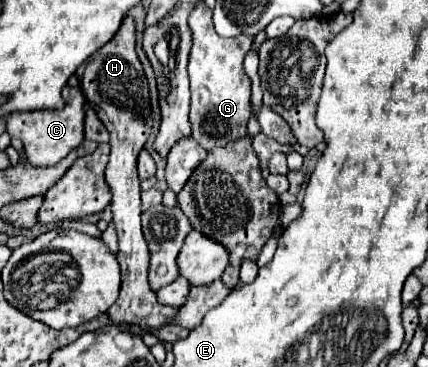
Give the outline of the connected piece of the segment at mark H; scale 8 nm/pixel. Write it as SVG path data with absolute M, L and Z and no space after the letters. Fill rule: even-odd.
M125 16L123 26L115 34L111 42L99 48L85 64L85 72L81 78L81 90L91 108L95 108L99 120L105 124L111 134L111 158L105 170L105 180L111 186L113 202L113 224L119 238L119 266L121 266L121 294L115 304L107 310L111 320L117 324L139 324L141 328L155 328L161 324L169 324L177 316L177 308L159 304L155 292L151 292L147 282L149 270L149 248L141 232L141 180L135 172L137 156L143 150L151 128L153 114L149 102L149 84L143 72L143 66L135 52L135 20Z

